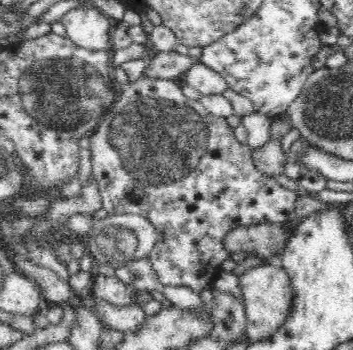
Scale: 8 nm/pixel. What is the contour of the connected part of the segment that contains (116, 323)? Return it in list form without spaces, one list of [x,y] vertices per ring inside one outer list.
[[[93,295],[93,298],[95,298],[94,313],[98,317],[103,316],[103,320],[110,329],[137,333],[141,329],[141,325],[145,325],[145,319],[148,316],[143,312],[140,304],[117,307],[104,299],[98,299],[96,295]]]

